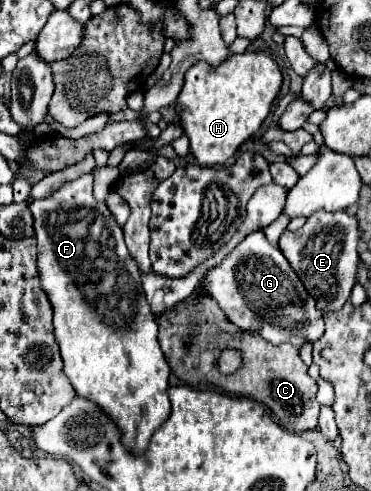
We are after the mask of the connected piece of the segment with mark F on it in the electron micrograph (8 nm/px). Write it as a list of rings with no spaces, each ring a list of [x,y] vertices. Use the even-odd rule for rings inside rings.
[[[92,172],[83,174],[72,182],[64,182],[60,188],[56,188],[50,196],[46,198],[36,198],[28,204],[32,218],[34,218],[34,238],[38,244],[38,274],[40,274],[40,286],[44,288],[52,308],[54,308],[54,334],[56,340],[60,344],[60,352],[62,352],[62,360],[64,360],[64,372],[68,374],[76,394],[92,398],[100,408],[104,408],[108,412],[108,416],[116,422],[116,426],[122,430],[122,442],[124,446],[128,446],[128,450],[132,452],[142,452],[146,450],[150,436],[154,434],[154,430],[168,418],[170,414],[170,400],[168,400],[168,376],[170,376],[170,366],[164,358],[164,352],[160,348],[158,342],[158,324],[156,324],[156,316],[152,314],[148,302],[146,302],[146,294],[142,288],[142,278],[140,278],[140,270],[136,266],[136,260],[132,260],[132,256],[128,254],[128,248],[124,244],[124,236],[122,236],[122,228],[114,222],[114,216],[110,214],[106,202],[98,202],[93,195],[93,176]]]

